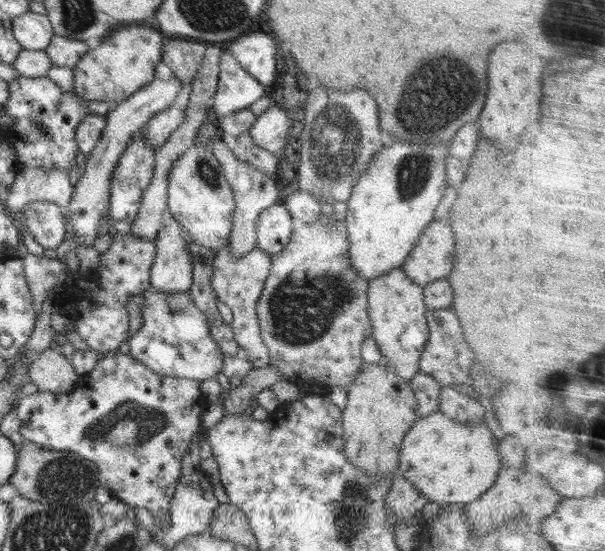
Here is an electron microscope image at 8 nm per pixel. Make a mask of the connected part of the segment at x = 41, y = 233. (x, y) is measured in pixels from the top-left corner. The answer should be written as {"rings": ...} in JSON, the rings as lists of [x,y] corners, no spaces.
{"rings":[[[48,200],[32,201],[21,212],[28,232],[46,249],[57,249],[66,236],[66,223],[61,208]]]}

